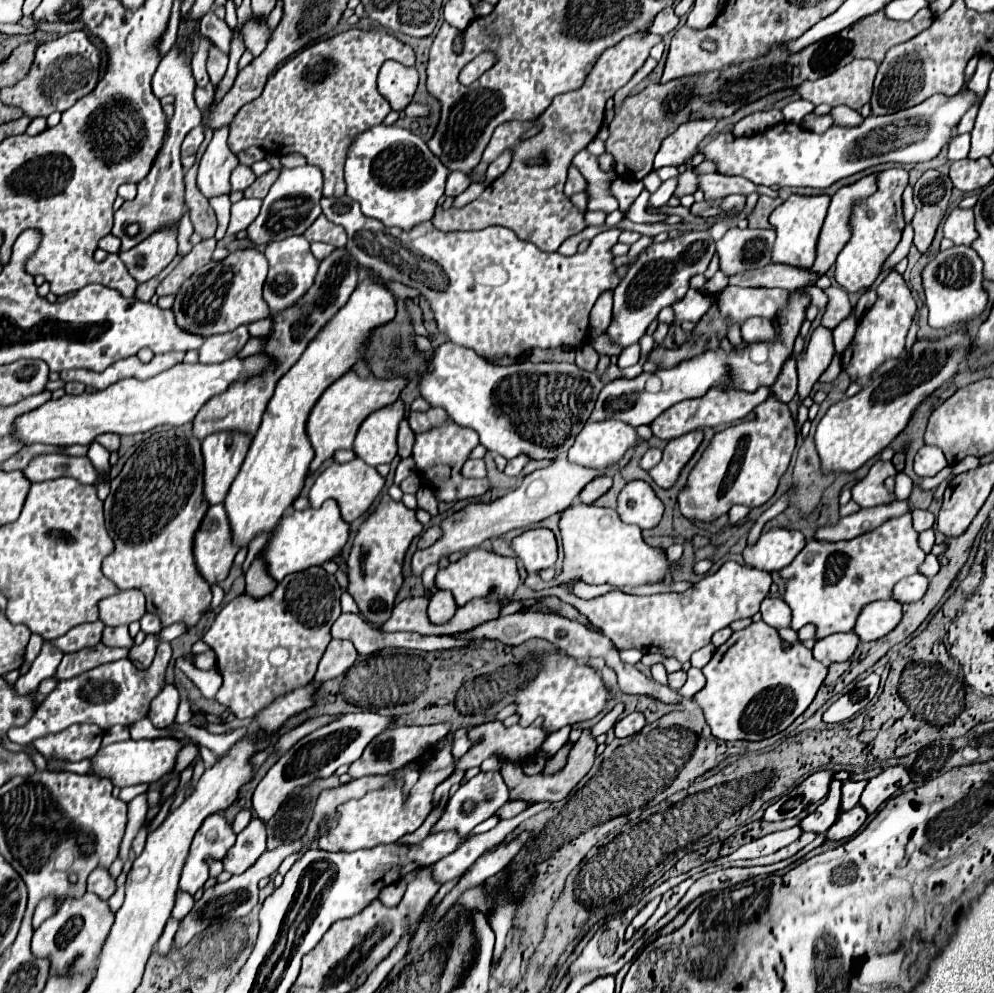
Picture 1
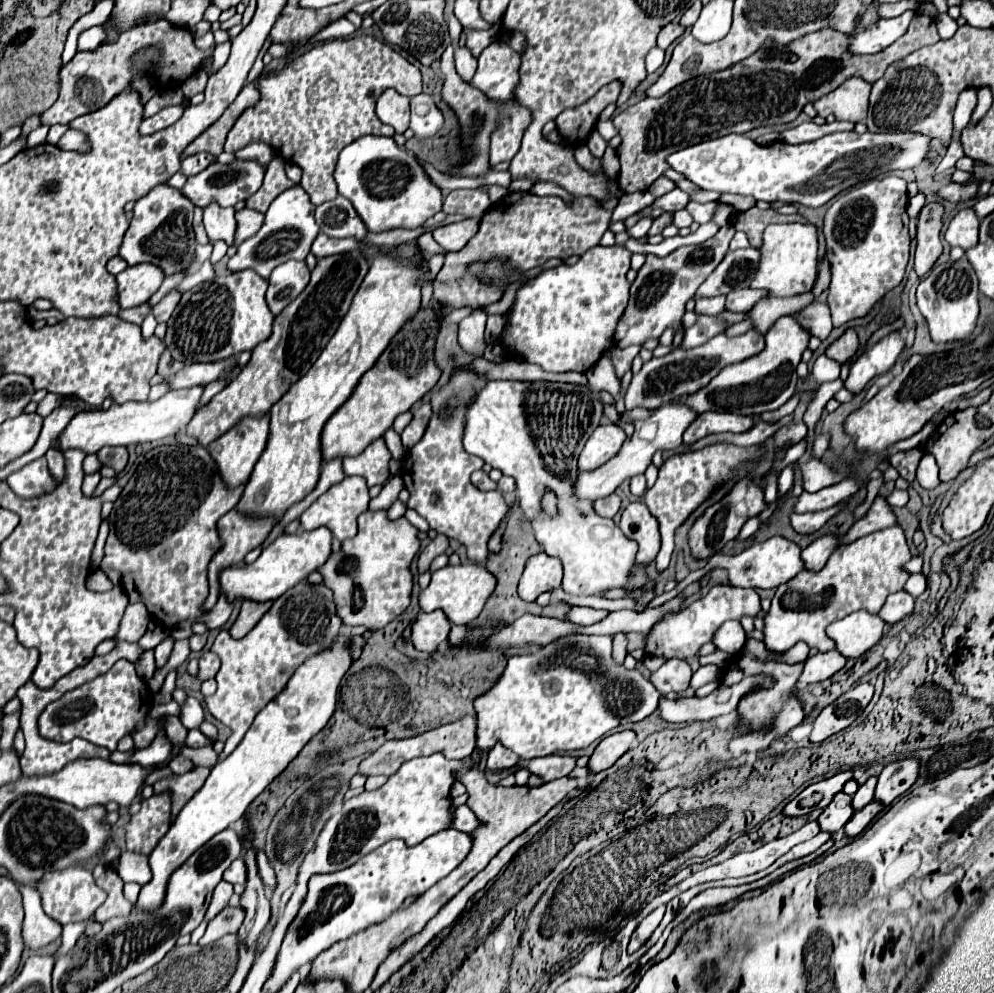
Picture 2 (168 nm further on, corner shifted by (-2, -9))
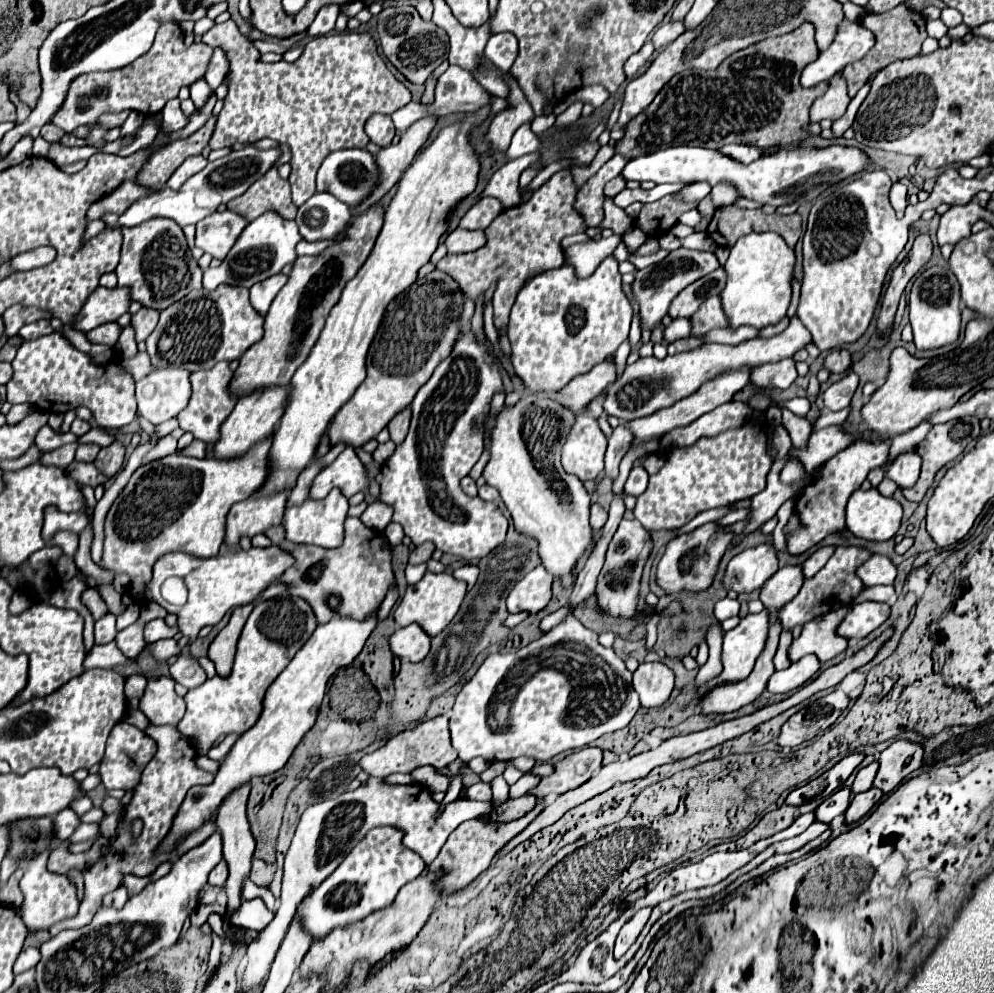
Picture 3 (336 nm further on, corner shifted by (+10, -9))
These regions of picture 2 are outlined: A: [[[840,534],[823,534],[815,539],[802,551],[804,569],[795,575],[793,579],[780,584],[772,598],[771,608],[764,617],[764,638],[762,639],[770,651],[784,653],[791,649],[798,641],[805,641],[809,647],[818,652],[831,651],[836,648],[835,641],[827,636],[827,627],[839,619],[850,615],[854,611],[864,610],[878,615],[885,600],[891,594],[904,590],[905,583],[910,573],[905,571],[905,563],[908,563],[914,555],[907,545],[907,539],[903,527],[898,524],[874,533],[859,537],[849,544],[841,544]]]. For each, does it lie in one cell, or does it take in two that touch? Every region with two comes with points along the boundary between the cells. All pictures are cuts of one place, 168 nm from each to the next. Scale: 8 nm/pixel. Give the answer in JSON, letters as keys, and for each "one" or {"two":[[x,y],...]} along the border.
{"A":{"two":[[842,544],[828,557],[820,569],[810,570],[804,568]]}}

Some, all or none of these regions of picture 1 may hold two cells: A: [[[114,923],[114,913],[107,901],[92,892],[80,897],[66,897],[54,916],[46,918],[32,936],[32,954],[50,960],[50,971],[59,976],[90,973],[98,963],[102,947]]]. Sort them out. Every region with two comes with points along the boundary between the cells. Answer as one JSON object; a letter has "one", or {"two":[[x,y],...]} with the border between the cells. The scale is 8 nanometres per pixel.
{"A":"one"}

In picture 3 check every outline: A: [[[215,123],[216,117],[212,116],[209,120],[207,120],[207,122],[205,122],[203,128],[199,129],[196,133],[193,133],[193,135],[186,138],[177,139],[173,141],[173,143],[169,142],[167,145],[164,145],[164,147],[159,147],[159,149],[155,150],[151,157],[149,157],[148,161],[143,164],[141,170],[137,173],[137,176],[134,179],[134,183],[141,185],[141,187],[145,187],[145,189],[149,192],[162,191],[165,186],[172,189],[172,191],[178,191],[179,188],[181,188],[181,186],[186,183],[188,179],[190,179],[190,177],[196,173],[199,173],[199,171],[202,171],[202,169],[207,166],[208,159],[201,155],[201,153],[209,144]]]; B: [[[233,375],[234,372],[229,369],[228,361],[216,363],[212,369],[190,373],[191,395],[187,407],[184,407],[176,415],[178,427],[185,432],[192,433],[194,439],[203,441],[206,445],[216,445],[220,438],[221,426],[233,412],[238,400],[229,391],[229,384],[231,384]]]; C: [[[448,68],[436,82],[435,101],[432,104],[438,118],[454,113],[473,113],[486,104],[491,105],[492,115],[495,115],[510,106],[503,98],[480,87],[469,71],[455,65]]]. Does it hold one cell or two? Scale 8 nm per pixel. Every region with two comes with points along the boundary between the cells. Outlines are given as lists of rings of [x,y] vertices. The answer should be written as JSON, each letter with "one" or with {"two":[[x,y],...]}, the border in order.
{"A":{"two":[[200,155],[188,157],[170,175],[166,185]]},"B":"one","C":"one"}

